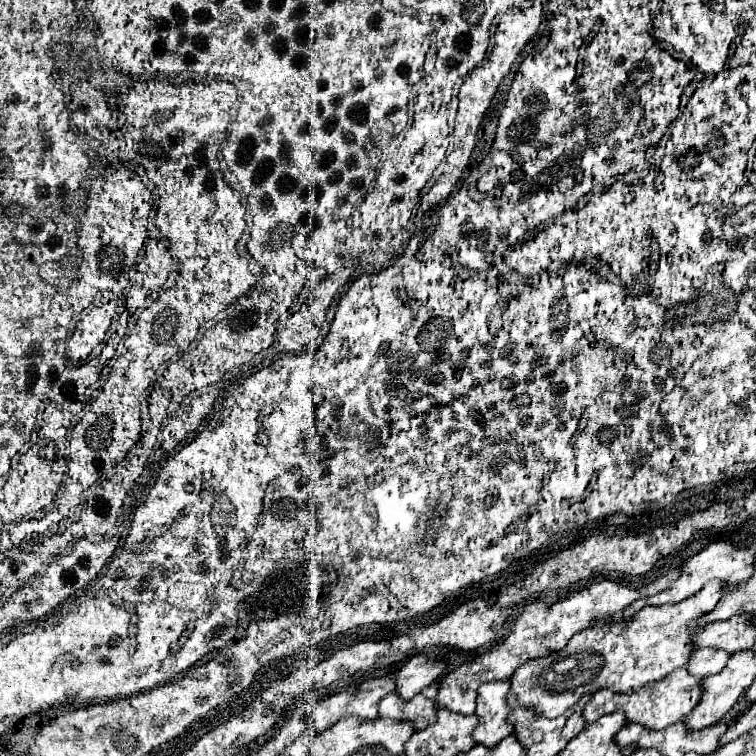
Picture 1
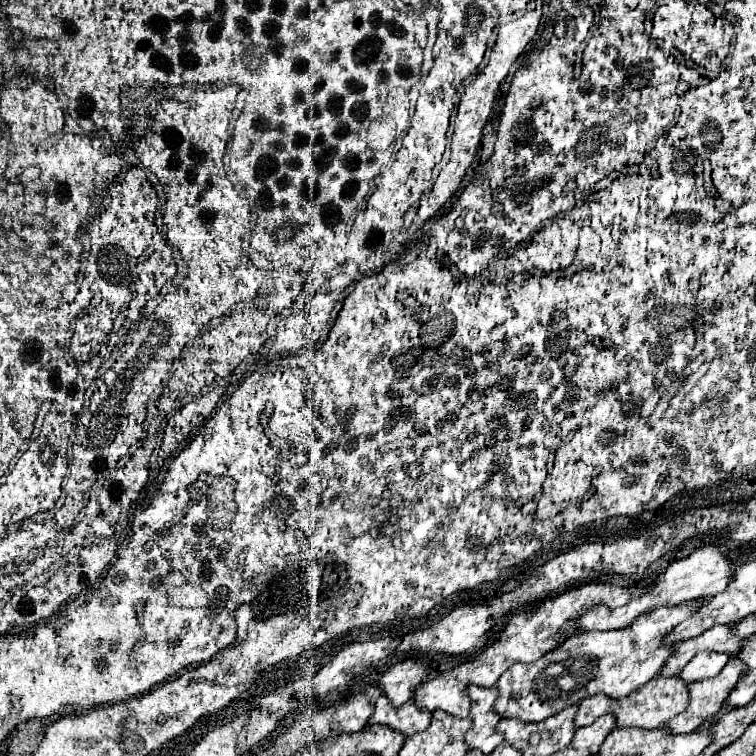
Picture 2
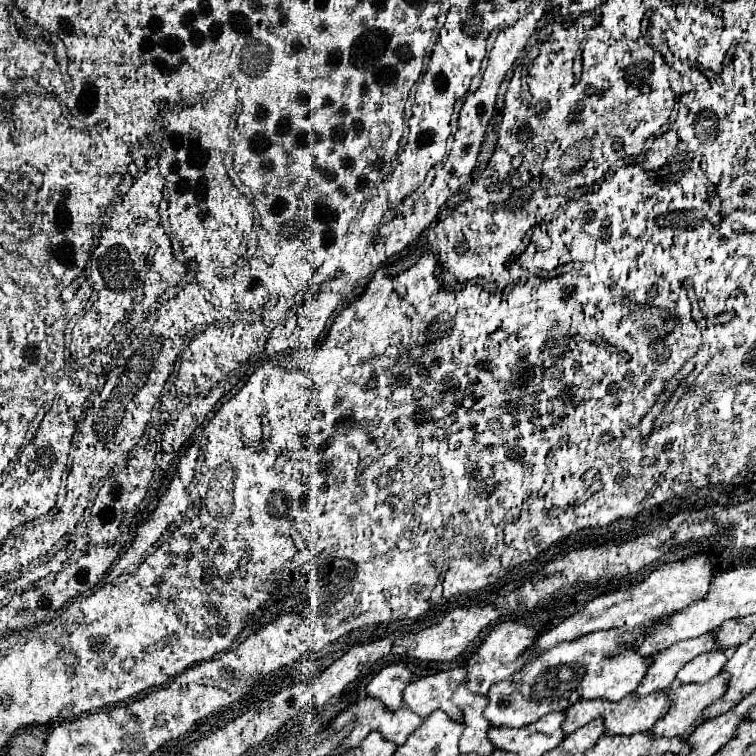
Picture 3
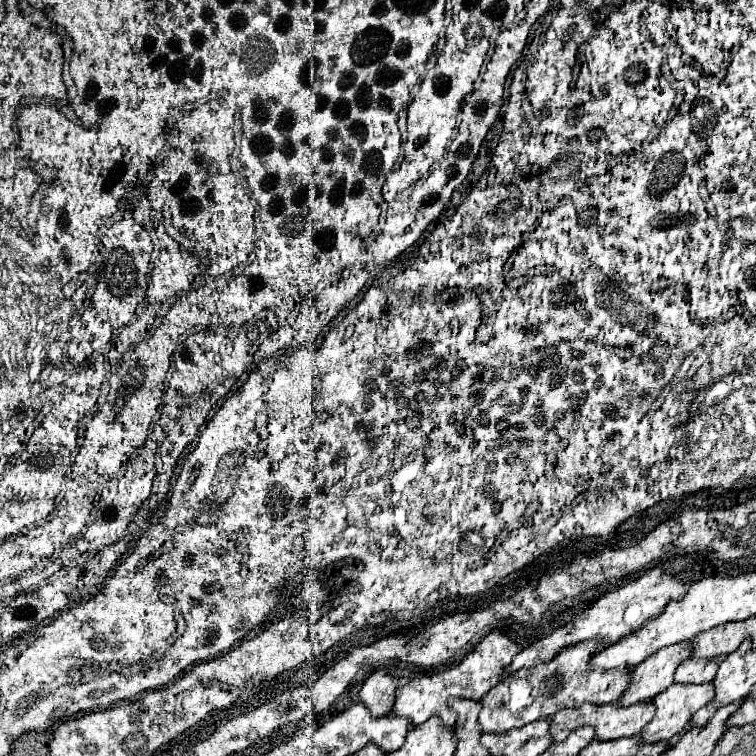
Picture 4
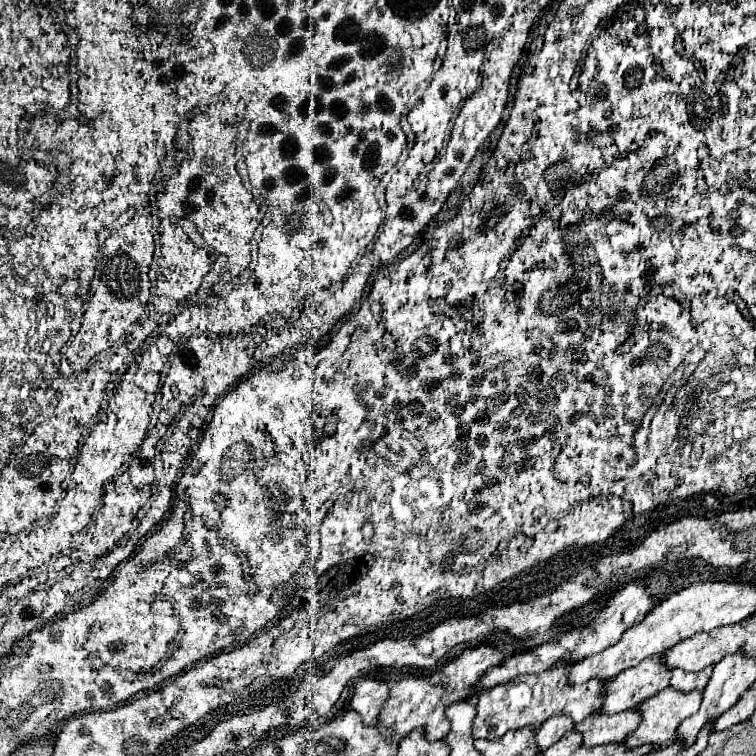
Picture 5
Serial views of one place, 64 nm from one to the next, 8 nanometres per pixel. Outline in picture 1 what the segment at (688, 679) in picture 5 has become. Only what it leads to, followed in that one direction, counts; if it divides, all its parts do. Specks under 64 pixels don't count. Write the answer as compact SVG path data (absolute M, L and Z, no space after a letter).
M700 648L700 652L692 652L690 656L690 662L686 666L688 674L696 676L696 678L704 678L704 676L710 676L710 674L718 674L726 662L728 662L728 652L716 652L714 648Z

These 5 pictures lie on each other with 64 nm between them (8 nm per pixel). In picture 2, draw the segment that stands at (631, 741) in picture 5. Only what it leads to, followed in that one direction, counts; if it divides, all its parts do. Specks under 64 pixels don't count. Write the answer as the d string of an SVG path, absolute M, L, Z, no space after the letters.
M730 658L726 668L712 680L688 684L688 708L668 720L666 728L670 730L670 734L694 732L708 718L720 712L722 702L728 698L728 692L736 686L738 676L742 676L744 672L746 668L738 664L736 658Z

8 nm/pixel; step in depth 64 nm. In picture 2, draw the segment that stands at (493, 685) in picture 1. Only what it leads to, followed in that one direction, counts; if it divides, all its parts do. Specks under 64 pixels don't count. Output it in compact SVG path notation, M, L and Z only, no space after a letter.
M468 686L468 698L470 698L472 728L466 732L464 742L468 750L480 750L484 754L490 754L502 742L500 736L496 736L496 724L500 718L492 712L496 690Z

